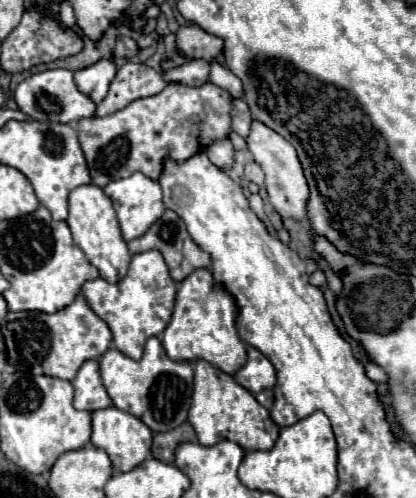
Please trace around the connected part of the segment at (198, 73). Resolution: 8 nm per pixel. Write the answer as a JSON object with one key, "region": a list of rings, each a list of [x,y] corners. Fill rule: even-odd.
{"region":[[[187,60],[183,66],[163,74],[167,82],[177,82],[185,86],[201,86],[209,82],[209,62],[207,60]]]}

